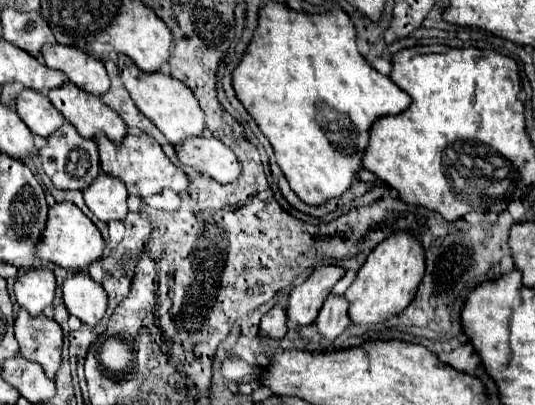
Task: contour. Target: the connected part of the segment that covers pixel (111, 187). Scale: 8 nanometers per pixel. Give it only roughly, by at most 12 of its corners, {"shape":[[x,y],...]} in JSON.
{"shape":[[100,173],[84,191],[88,209],[104,223],[126,217],[128,191]]}

